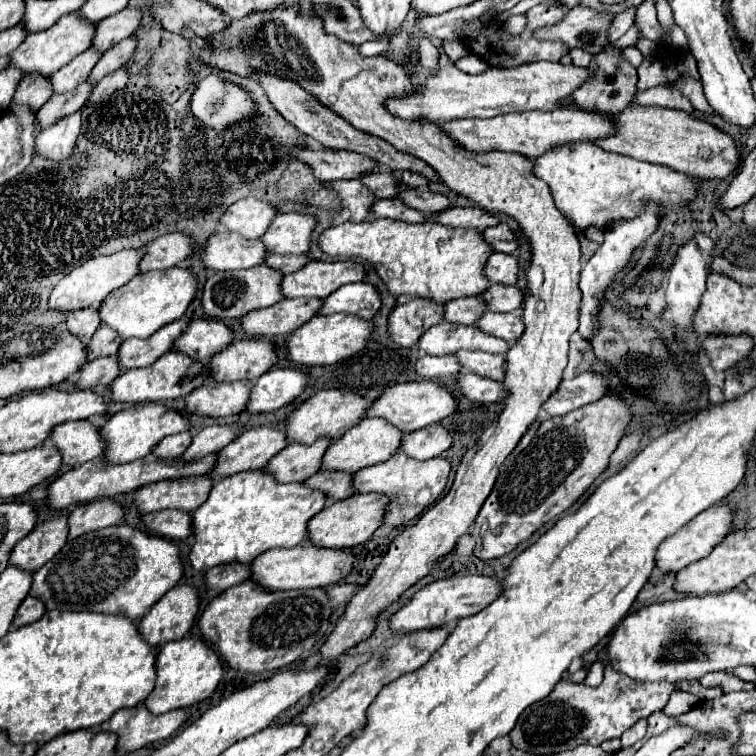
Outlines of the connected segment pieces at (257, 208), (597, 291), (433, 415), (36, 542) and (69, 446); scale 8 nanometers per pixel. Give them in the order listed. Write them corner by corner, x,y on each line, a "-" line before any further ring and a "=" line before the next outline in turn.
245,198
231,204
219,222
229,230
239,232
241,236
255,240
261,234
265,234
265,228
273,220
273,216
275,208
269,202
=
647,204
645,212
629,222
621,222
621,224
611,224
607,230
605,230
605,242
599,246
599,250
595,252
595,256
583,266
581,270
581,282
579,282
579,288
583,292
583,302
581,302
581,318
579,318
579,334
589,340
589,336
593,334
593,328
595,328
595,312
599,308
599,302
601,302
601,296
603,296
603,290
607,288
607,284
615,278
615,274
619,270
625,268
627,260
631,258
631,252
643,244
651,232
655,232
659,224
659,208
655,204
=
419,380
419,382
405,382
405,384
395,384
387,388
373,404
365,410
365,418
383,418
391,422
395,428
401,432
413,432
429,424
437,424
441,418
451,414
455,410
457,402
453,398
453,392
445,388
439,382
433,380
=
67,516
47,520
31,530
9,554
9,566
35,572
49,562
67,542
=
85,420
63,422
55,426
47,438
63,458
65,466
83,464
103,456
103,440
97,434
97,428

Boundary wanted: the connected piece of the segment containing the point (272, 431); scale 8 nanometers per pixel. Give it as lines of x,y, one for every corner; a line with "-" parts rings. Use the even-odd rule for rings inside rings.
251,428
241,432
233,444
217,452
217,462
207,474
213,482
243,470
259,470
265,462
287,446
281,428

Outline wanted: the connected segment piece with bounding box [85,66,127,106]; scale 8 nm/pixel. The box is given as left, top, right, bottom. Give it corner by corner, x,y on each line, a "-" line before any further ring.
123,66
117,72
111,72
109,76
105,76
103,80
97,82
97,86
93,88
93,92
91,92
91,96
89,96
89,100
87,100
85,106
91,106
91,104
97,104
97,102
105,100
107,96
111,96
115,90
123,88
125,84
127,84
127,70

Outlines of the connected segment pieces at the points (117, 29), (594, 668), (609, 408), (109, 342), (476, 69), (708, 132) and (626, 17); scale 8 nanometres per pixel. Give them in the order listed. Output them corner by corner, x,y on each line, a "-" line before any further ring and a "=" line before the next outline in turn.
125,8
117,14
97,22
91,48
97,48
97,52
103,54
107,48
129,38
135,32
135,28
139,26
139,20
141,20
139,8
=
599,660
594,662
588,671
587,677
585,679
585,684
591,687
597,687
603,680
604,677
604,667
=
609,390
597,402
581,406
565,416
543,420
531,444
499,474
487,496
475,520
475,556
487,560
511,552
545,522
567,510
607,468
631,418
631,404
615,390
=
99,326
97,332
89,338
87,344
87,362
93,362
95,358
101,356
113,356
113,352
117,352
121,340
117,340
117,336
113,336
113,332
109,332
109,328
=
471,54
471,56
465,56
465,58
461,58
459,62
455,62
457,64
457,68
461,70
461,72
467,72
467,74
481,74
481,72
485,72
487,68
491,68
489,66
489,62
485,62
481,56
477,56
477,54
=
629,106
625,108
625,112
619,112
611,118
617,124
617,134
605,140
597,140
601,148
607,148
611,152
669,166
699,180
727,178
741,166
741,152
733,136
715,128
711,122
695,118
683,110
659,106
=
625,10
621,14
615,16
615,20
611,22
611,32
609,32
609,40
615,42
619,40
631,26
633,26
633,16
635,16
635,10

